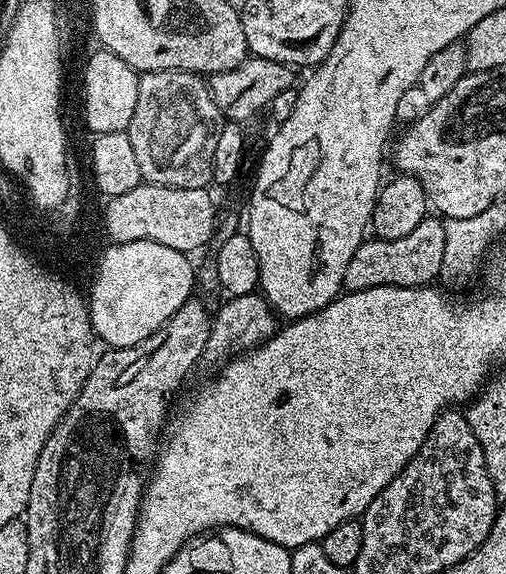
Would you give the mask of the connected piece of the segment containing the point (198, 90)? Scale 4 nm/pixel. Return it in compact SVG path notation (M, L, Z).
M144 72L139 78L139 101L135 101L135 117L131 117L128 129L135 157L139 160L142 180L168 184L171 188L206 188L205 180L177 179L177 171L183 170L204 147L206 150L218 119L219 112L210 84L197 72Z

